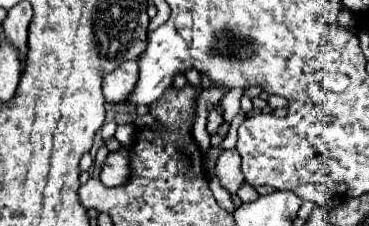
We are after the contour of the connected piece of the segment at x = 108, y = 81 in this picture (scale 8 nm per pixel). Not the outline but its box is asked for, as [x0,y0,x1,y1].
[103,61,139,105]

